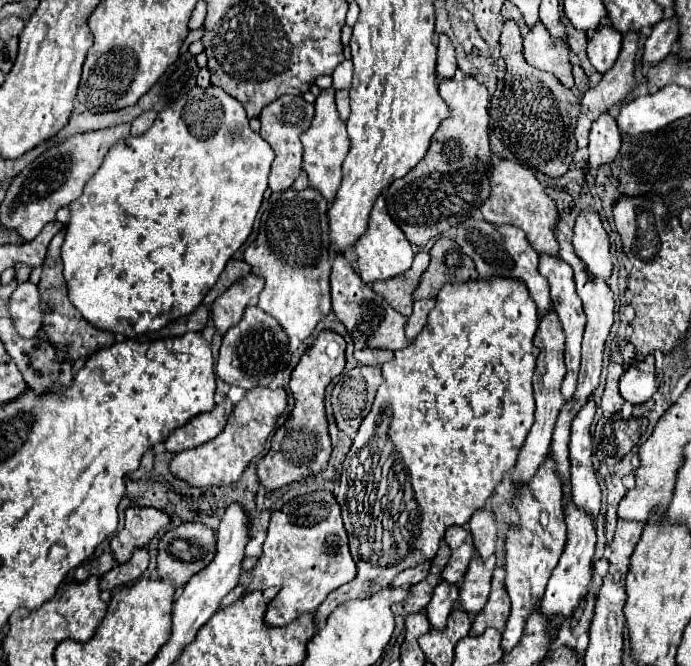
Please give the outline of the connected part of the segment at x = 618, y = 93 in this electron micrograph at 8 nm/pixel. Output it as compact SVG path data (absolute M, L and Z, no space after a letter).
M629 31L625 33L625 39L623 39L623 49L621 49L621 55L615 63L613 69L609 69L601 83L597 87L591 87L579 101L581 101L581 115L579 115L579 127L575 127L575 137L577 137L577 145L579 147L585 147L587 145L587 137L589 137L589 131L591 131L591 125L593 121L607 113L615 103L621 103L625 101L625 97L633 91L633 87L637 85L635 81L635 59L637 59L637 43L639 43L639 31Z

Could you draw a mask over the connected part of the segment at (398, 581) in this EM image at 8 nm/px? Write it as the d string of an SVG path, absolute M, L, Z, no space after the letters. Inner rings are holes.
M425 561L417 567L411 567L403 573L399 573L399 577L395 577L395 581L391 585L415 585L429 575L429 569L431 569L431 561Z

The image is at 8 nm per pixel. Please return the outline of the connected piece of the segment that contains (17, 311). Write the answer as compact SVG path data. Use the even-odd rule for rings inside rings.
M21 283L13 295L9 313L13 317L15 329L19 335L31 339L35 337L43 327L43 315L49 311L49 305L41 301L39 287L35 283Z

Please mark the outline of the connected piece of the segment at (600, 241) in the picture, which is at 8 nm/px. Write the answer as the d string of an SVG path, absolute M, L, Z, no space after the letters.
M581 211L573 227L573 249L593 277L609 279L613 271L609 235L595 211Z

